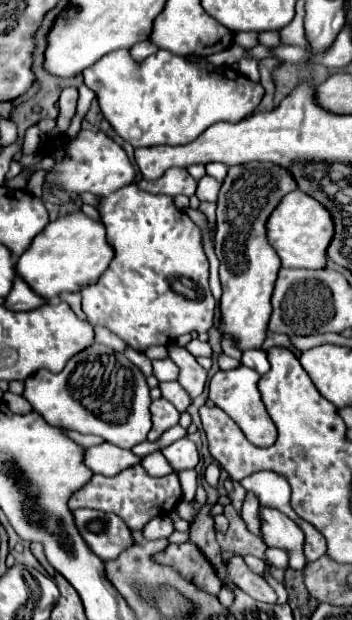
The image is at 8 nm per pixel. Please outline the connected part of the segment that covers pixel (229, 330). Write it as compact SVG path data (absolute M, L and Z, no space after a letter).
M246 163L246 165L234 165L228 169L228 177L220 189L218 195L218 209L216 209L216 255L220 259L220 283L222 283L222 299L220 299L220 325L218 331L222 337L232 337L236 347L240 351L244 349L260 349L266 331L268 331L268 321L272 313L270 297L274 291L274 283L280 271L280 259L276 251L268 245L266 241L266 219L274 211L274 207L280 203L280 199L294 191L296 183L288 171L284 171L278 165L272 163Z

